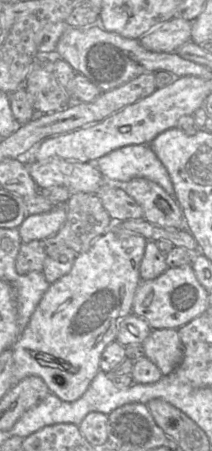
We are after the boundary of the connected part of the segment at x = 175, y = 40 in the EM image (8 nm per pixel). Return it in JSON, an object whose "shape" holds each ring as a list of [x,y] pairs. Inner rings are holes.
{"shape":[[[174,17],[158,24],[139,41],[145,49],[152,52],[174,52],[184,43],[191,41],[192,22]]]}

